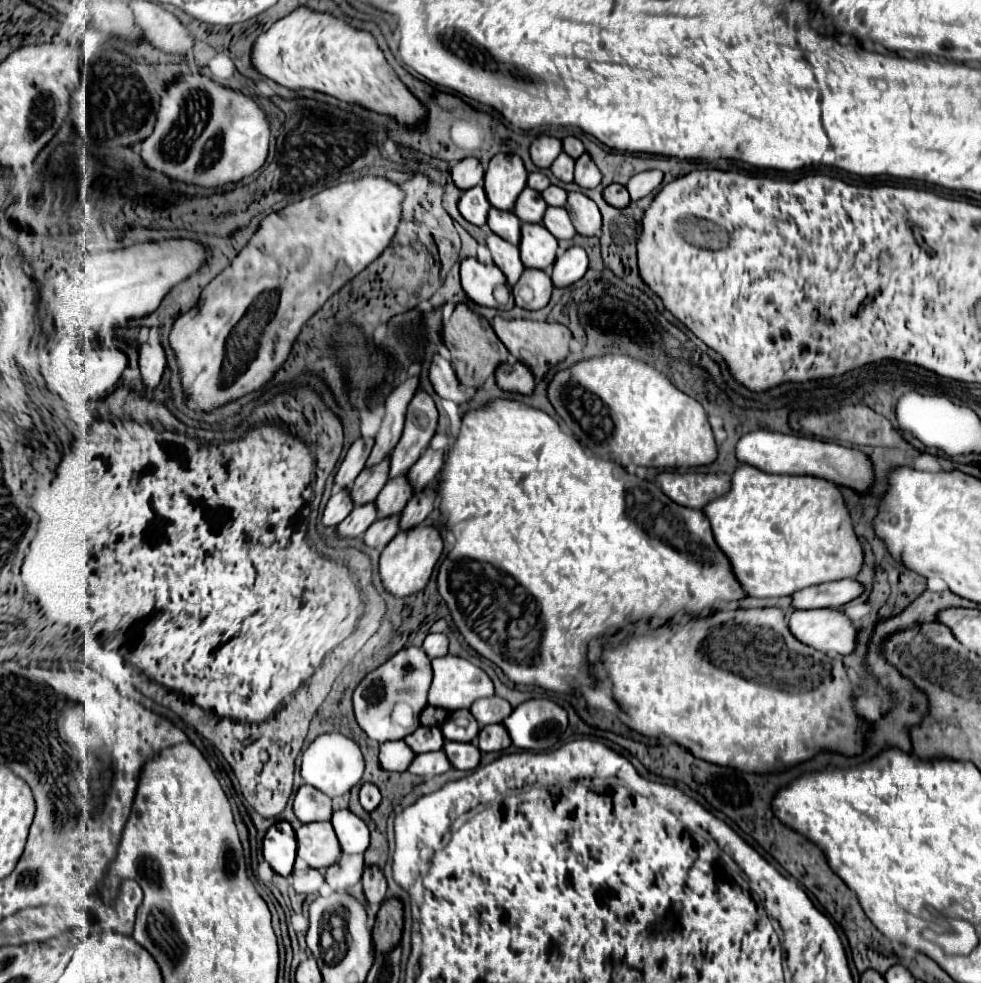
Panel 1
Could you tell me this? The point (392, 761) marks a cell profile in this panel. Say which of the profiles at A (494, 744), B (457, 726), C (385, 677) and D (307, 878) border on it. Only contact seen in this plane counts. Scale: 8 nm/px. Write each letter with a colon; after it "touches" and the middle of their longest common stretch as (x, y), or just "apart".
A: apart
B: apart
C: touches (391, 740)
D: apart

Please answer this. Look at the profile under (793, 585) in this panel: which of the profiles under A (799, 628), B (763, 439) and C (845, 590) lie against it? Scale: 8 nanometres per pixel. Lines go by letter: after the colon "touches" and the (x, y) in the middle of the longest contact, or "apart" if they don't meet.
A: apart
B: touches (787, 473)
C: touches (822, 582)

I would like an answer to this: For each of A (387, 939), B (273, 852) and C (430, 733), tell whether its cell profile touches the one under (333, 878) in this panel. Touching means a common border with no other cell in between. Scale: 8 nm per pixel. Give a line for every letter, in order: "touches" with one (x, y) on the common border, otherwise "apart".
A: apart
B: apart
C: apart

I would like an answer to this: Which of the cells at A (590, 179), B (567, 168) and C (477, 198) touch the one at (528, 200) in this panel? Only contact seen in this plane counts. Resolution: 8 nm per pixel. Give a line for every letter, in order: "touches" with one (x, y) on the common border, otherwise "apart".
A: apart
B: apart
C: apart

